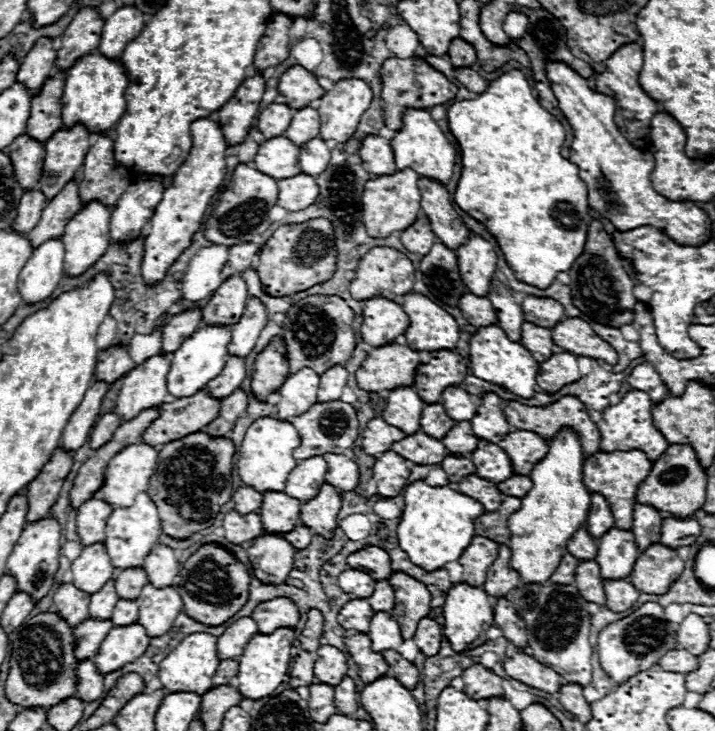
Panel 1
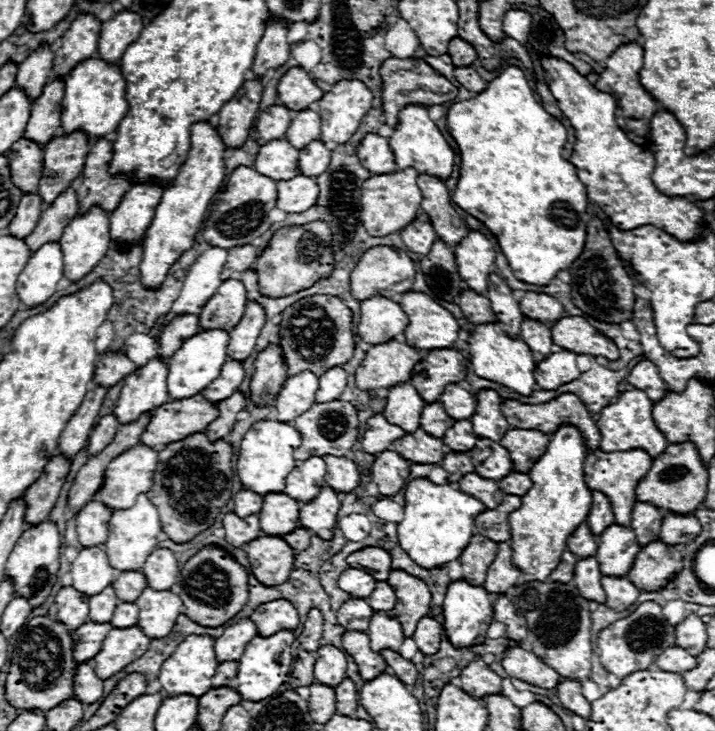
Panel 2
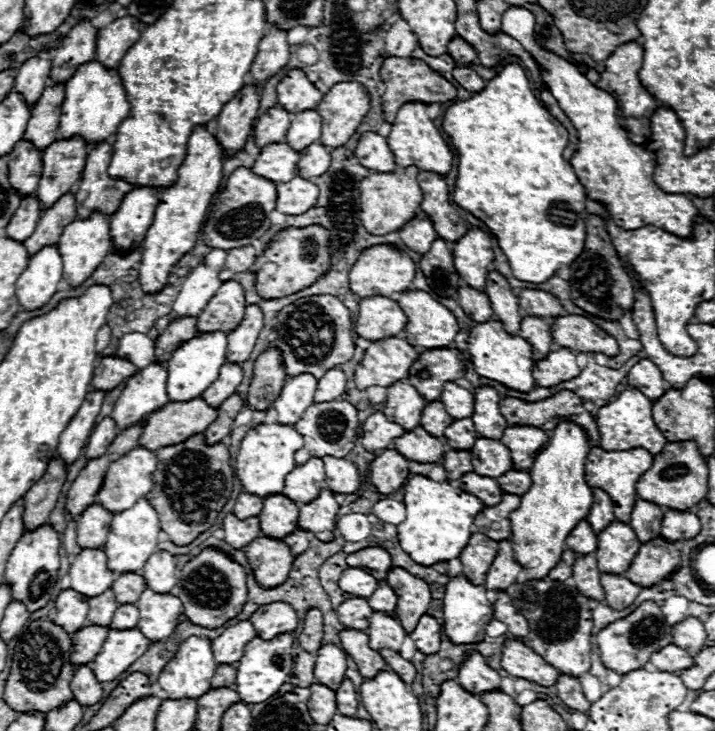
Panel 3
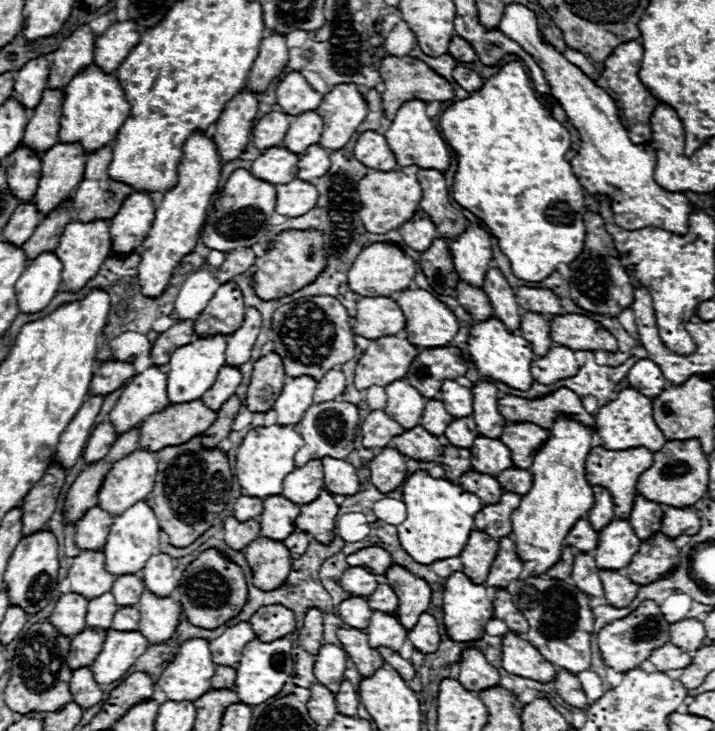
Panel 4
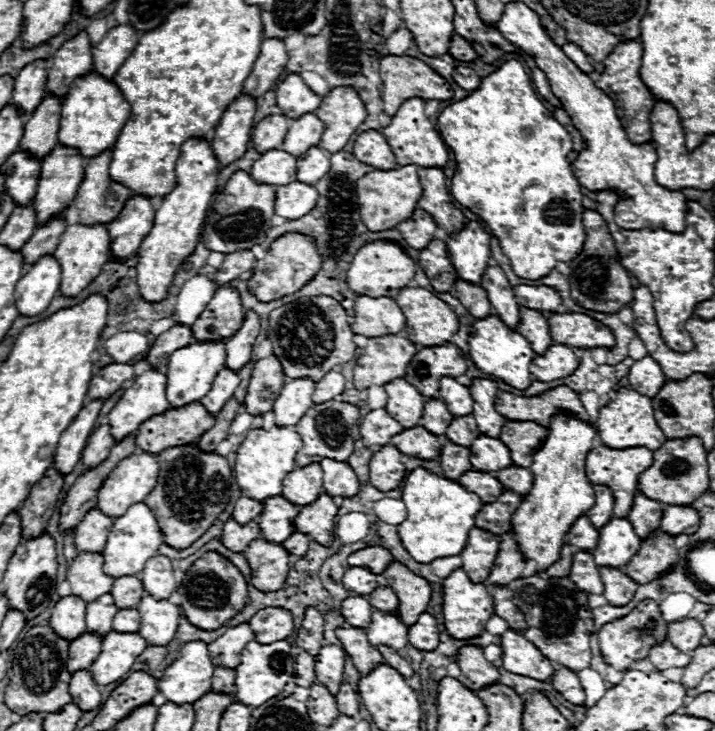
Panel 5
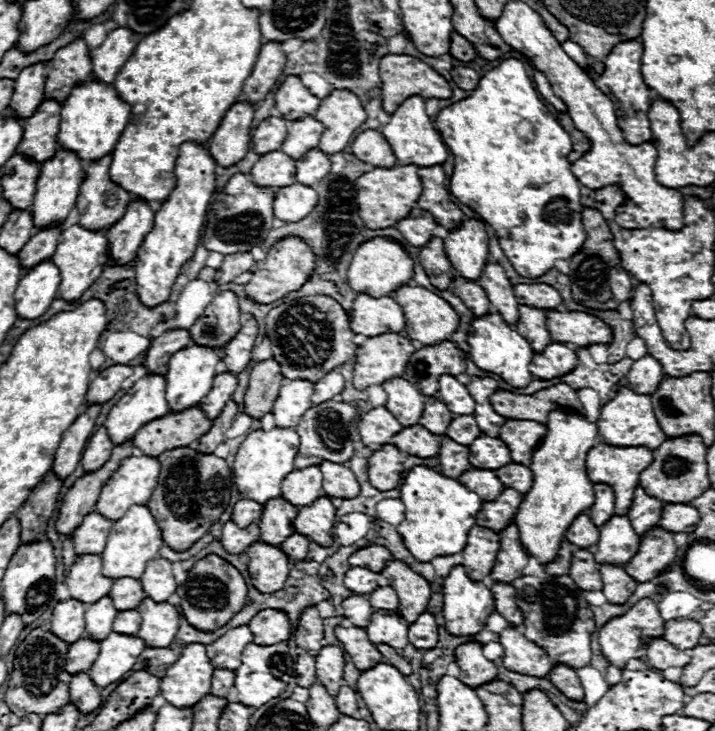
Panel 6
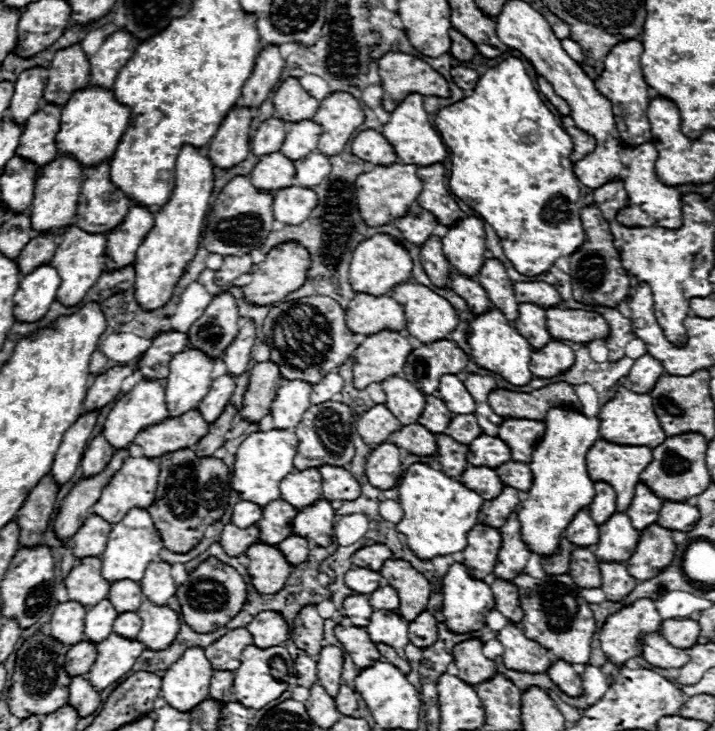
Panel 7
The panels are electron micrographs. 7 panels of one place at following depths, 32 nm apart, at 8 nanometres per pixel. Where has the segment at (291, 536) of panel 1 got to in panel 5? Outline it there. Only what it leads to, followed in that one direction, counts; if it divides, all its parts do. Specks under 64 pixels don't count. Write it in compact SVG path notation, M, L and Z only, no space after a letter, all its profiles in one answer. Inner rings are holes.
M294 532L294 536L290 536L290 540L284 540L282 544L284 544L286 552L290 552L292 558L302 558L302 556L306 556L306 550L308 550L308 544L310 544L310 536Z

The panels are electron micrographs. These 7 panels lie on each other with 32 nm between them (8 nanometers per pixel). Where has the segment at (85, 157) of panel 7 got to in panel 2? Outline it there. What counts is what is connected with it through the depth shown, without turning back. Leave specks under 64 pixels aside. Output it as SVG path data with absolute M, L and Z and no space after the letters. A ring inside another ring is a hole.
M88 58L80 62L70 78L66 78L66 92L62 100L62 134L70 132L86 132L88 138L106 138L116 132L120 120L128 112L126 102L126 82L118 66L110 66L100 58Z

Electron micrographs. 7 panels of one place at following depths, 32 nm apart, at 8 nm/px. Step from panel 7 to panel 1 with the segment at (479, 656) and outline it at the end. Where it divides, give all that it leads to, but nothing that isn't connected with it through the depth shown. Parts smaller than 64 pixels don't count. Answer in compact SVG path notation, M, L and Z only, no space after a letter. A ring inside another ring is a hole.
M474 662L462 672L464 692L474 696L474 700L484 700L490 696L504 696L502 678L492 670L486 670L480 662Z

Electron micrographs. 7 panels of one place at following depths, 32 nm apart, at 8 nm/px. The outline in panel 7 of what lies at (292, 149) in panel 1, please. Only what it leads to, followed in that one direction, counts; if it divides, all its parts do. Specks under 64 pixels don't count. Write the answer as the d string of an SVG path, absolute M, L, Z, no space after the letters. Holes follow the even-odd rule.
M274 152L258 160L258 164L250 172L250 182L254 184L254 188L266 188L266 192L274 192L294 186L294 176L294 162L280 152Z

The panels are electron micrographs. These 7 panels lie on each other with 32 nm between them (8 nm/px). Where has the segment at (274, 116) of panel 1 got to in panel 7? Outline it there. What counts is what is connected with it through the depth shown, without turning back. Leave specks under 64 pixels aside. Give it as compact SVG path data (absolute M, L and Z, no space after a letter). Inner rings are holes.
M278 118L264 120L252 136L252 152L260 156L268 156L270 152L280 152L280 146L286 138L286 124Z

